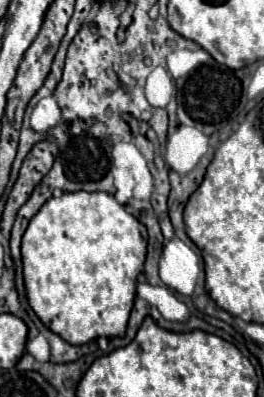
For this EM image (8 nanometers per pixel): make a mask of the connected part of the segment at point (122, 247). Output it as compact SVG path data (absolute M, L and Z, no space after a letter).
M77 191L49 199L29 221L21 253L29 305L47 329L65 341L71 341L71 345L85 345L99 337L125 337L127 321L137 297L137 277L143 271L147 257L147 243L143 237L143 225L127 213L113 195L101 191Z

